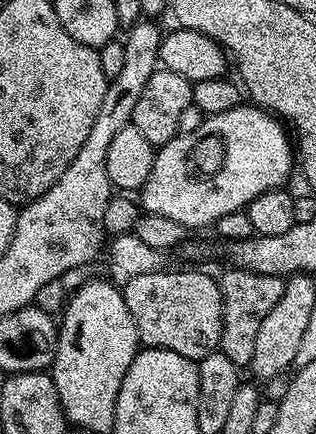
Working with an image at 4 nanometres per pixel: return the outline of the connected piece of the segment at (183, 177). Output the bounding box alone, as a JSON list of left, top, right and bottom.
[137,103,297,231]

